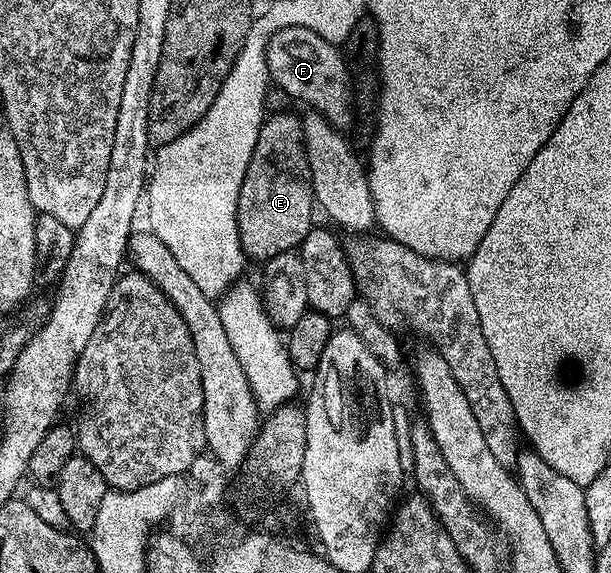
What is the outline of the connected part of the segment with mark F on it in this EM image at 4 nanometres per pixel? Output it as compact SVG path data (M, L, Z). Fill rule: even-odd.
M286 27L276 31L267 46L267 68L274 86L279 86L289 98L300 99L308 103L308 108L321 112L336 129L347 129L345 127L351 123L351 109L353 111L353 75L347 72L346 62L344 52L336 44L317 37L313 29L304 27Z

